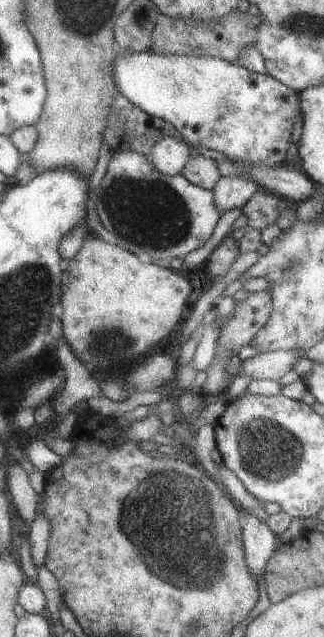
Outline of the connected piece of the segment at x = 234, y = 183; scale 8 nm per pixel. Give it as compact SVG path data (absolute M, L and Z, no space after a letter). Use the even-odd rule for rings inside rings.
M220 176L211 187L213 205L218 214L241 208L252 194L260 189L256 182L243 179L242 176Z

